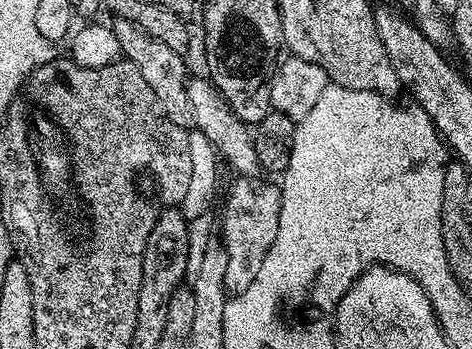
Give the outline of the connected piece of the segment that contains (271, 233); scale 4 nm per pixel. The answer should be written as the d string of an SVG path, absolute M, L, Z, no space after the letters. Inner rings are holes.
M246 175L239 176L238 182L230 189L226 197L226 206L222 209L222 238L220 244L226 250L228 271L224 271L224 283L227 294L233 295L245 291L256 279L256 271L260 271L260 263L264 255L272 247L276 239L276 231L280 223L280 205L282 203L282 190L277 184L253 185L251 178Z

